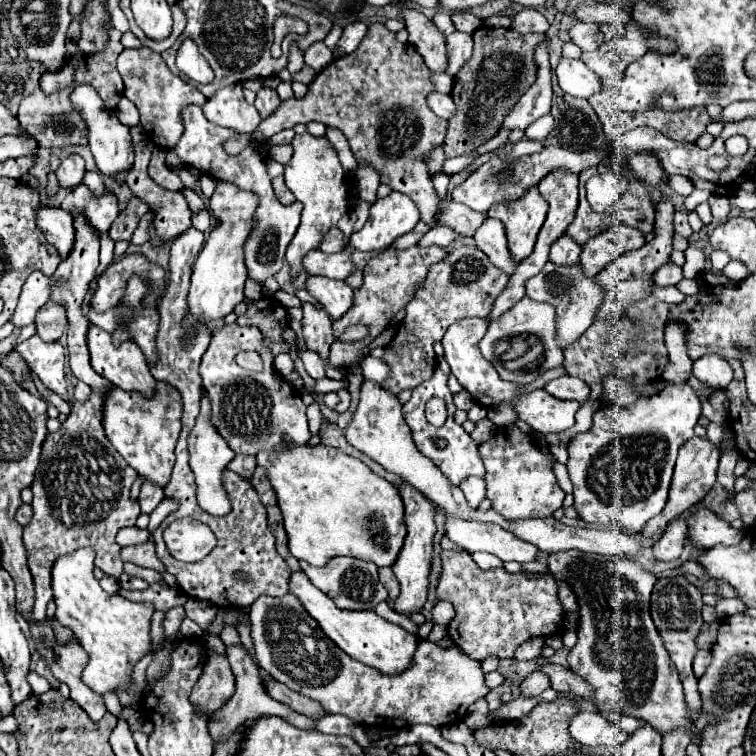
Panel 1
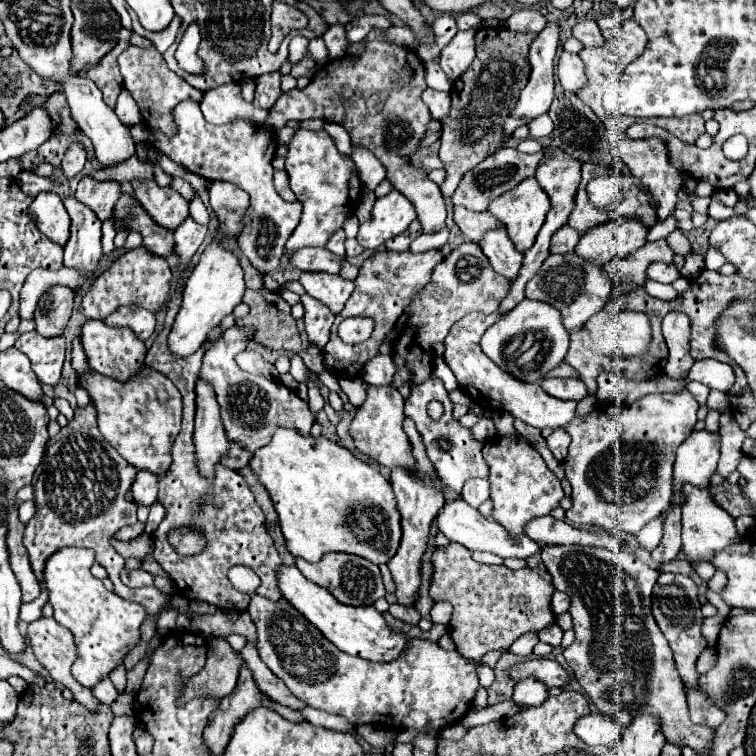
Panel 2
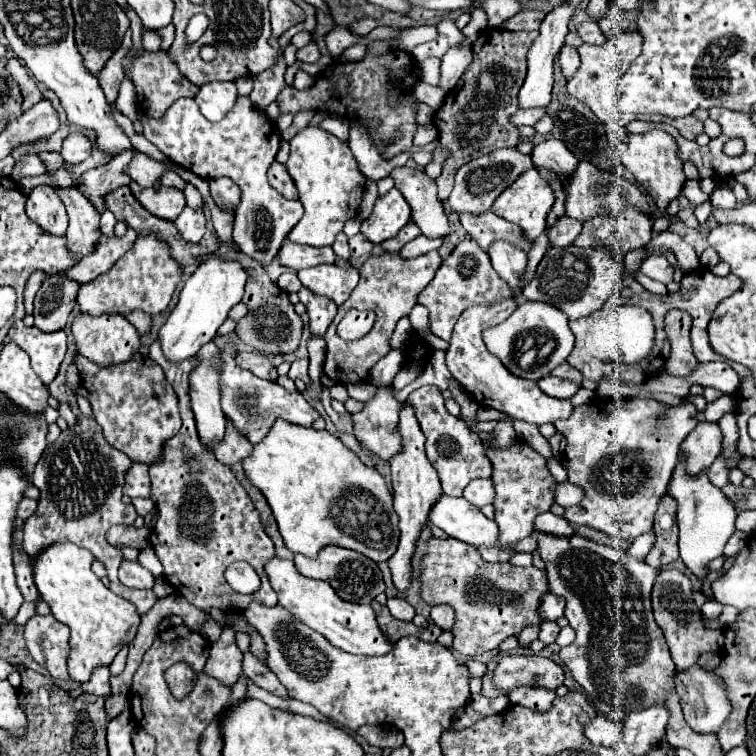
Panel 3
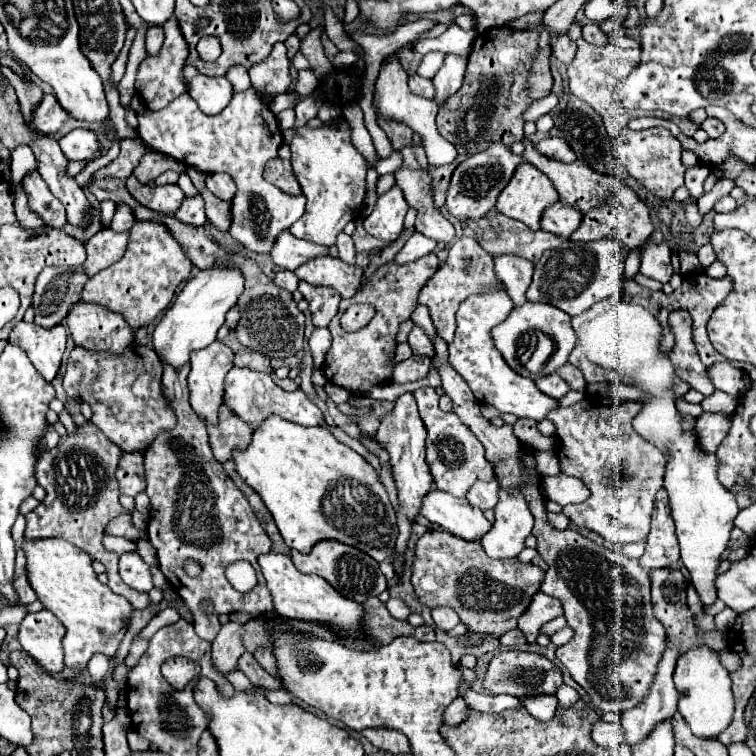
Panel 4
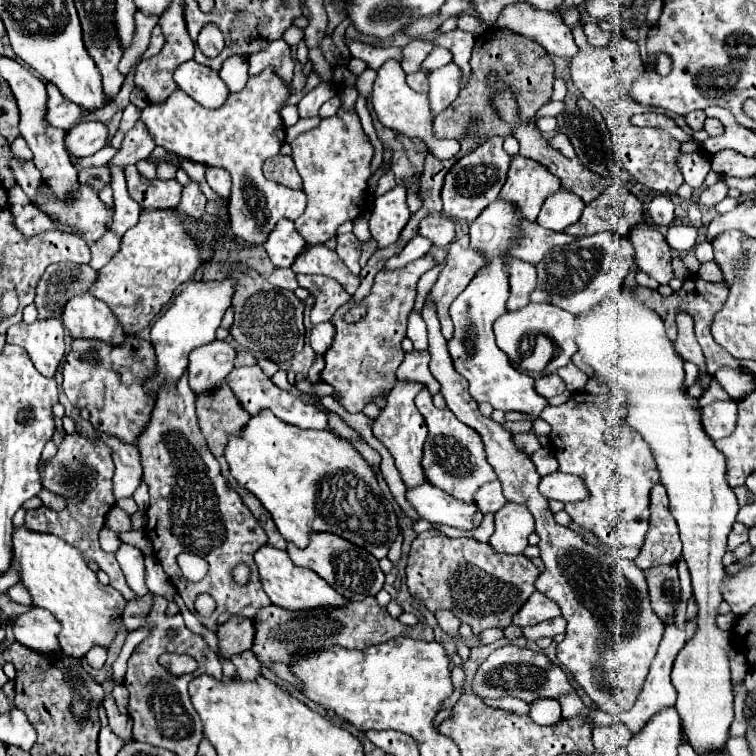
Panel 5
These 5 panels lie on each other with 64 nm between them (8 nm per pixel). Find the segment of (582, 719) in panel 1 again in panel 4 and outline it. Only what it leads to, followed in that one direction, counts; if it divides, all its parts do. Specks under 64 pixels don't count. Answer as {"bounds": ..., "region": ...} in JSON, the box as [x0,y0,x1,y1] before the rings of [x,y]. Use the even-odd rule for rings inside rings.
{"bounds":[592,720,624,748],"region":[[[598,720],[594,726],[592,726],[592,740],[602,746],[602,748],[610,748],[612,744],[622,744],[624,742],[624,730],[622,730],[622,724],[620,722],[604,722],[604,720]]]}

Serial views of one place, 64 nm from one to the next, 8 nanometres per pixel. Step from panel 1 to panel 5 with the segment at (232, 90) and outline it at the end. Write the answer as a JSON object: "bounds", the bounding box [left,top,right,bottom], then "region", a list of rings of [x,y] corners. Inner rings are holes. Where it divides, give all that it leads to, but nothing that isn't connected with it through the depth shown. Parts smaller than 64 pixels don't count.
{"bounds":[174,60,230,108],"region":[[[194,60],[180,64],[174,72],[174,80],[188,96],[192,96],[204,108],[220,108],[230,94],[226,82],[218,76],[218,72],[212,72],[210,68]]]}

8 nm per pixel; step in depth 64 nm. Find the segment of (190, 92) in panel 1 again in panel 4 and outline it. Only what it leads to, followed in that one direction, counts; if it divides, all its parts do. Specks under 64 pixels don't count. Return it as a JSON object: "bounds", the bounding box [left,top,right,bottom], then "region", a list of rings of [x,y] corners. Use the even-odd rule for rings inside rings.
{"bounds":[136,16,188,112],"region":[[[174,16],[164,24],[164,32],[166,32],[166,40],[162,50],[156,56],[146,56],[138,66],[138,74],[136,74],[136,92],[144,100],[144,106],[152,112],[166,108],[176,96],[188,92],[188,86],[184,84],[184,76],[180,76],[184,68],[184,60],[188,58],[188,46],[180,34],[180,28]]]}

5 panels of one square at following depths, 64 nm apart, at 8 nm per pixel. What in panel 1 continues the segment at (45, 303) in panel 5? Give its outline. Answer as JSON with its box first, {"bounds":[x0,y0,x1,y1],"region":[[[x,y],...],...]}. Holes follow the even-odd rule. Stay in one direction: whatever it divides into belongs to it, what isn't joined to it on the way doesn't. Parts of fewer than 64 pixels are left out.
{"bounds":[36,300,68,342],"region":[[[48,300],[48,304],[44,308],[40,308],[36,314],[38,336],[44,342],[56,342],[66,332],[66,328],[68,328],[68,320],[66,320],[64,308],[54,304],[52,300]]]}

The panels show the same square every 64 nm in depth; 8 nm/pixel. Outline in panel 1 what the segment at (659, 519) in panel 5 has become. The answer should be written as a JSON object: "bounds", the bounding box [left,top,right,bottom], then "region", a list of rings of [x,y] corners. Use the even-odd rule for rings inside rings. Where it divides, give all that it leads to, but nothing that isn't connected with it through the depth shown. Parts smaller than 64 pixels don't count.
{"bounds":[652,518,688,560],"region":[[[680,518],[674,520],[666,528],[664,536],[652,546],[654,558],[656,560],[676,560],[676,558],[680,558],[682,548],[686,544],[686,538],[688,538],[688,526],[686,526],[686,522],[680,520]]]}

